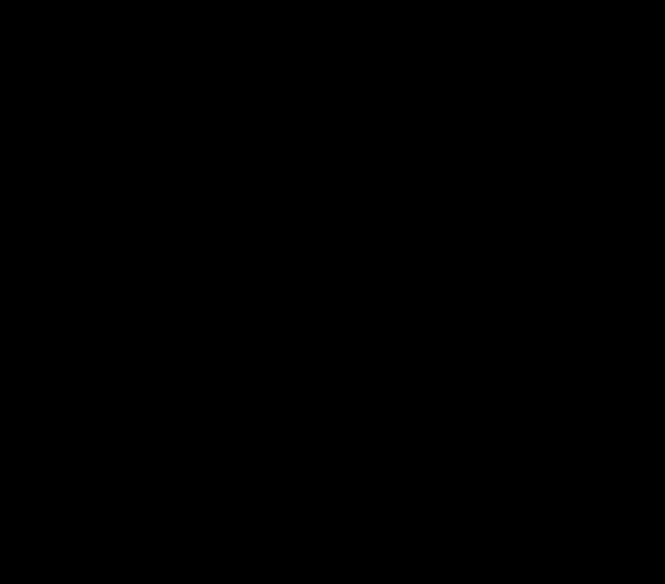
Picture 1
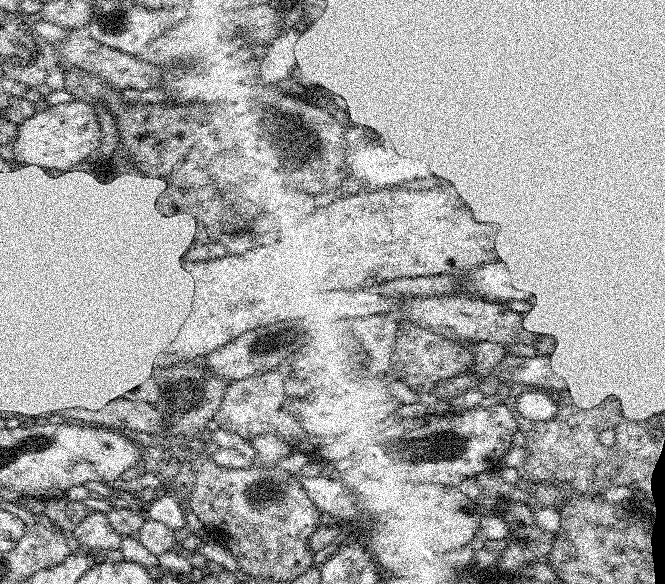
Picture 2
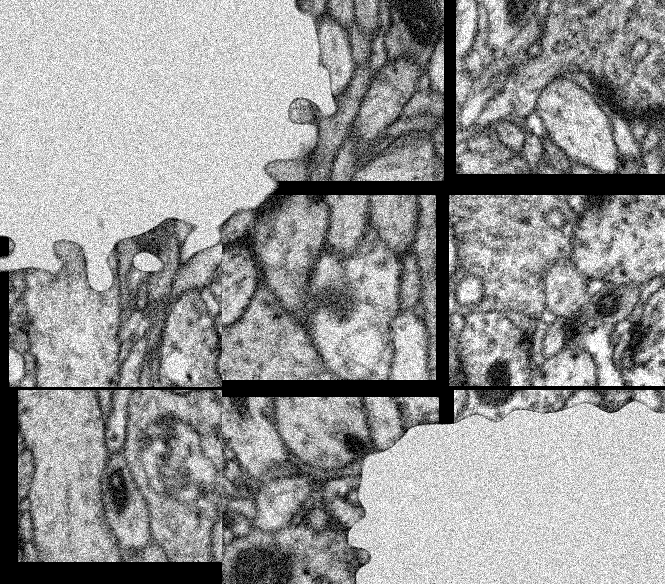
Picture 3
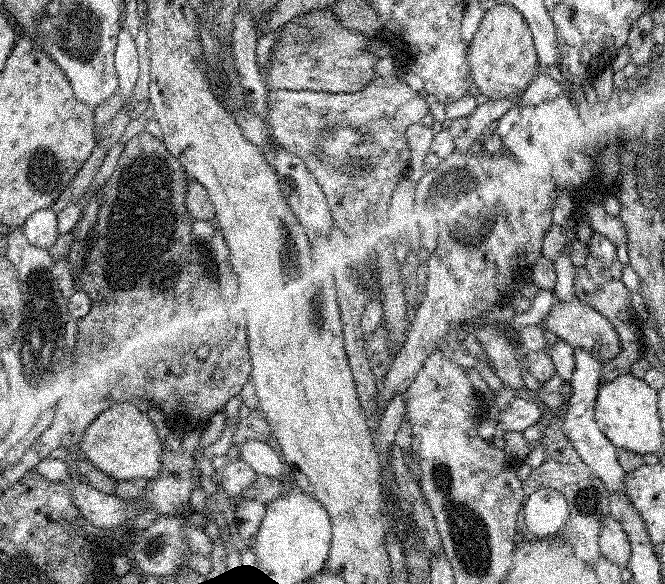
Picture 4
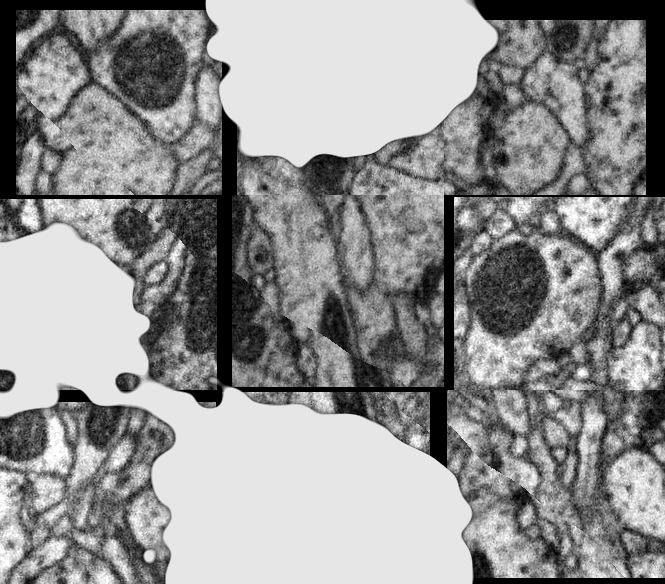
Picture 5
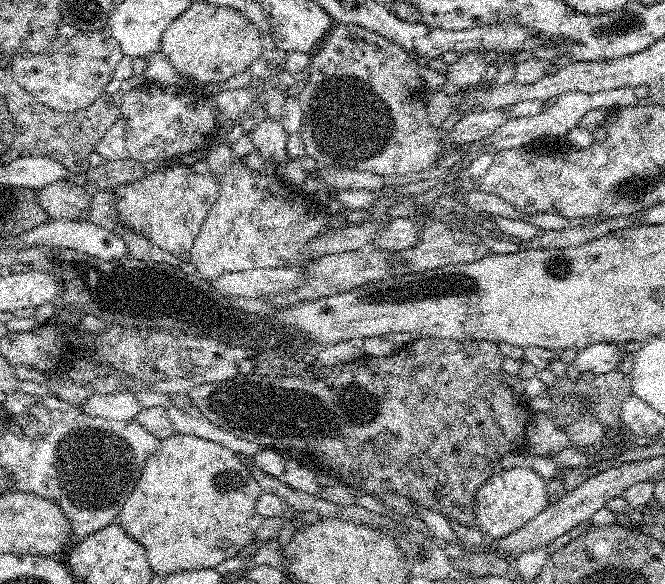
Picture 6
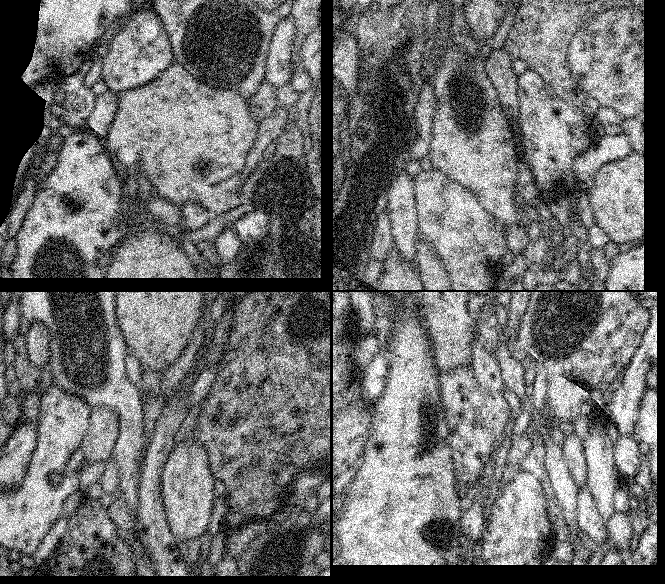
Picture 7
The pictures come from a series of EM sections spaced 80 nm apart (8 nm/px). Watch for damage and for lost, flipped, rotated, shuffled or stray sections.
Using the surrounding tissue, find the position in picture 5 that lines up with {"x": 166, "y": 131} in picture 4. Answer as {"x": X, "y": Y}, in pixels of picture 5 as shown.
{"x": 248, "y": 192}

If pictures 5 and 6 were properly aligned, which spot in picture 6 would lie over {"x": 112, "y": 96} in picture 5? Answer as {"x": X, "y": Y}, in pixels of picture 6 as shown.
{"x": 127, "y": 500}

